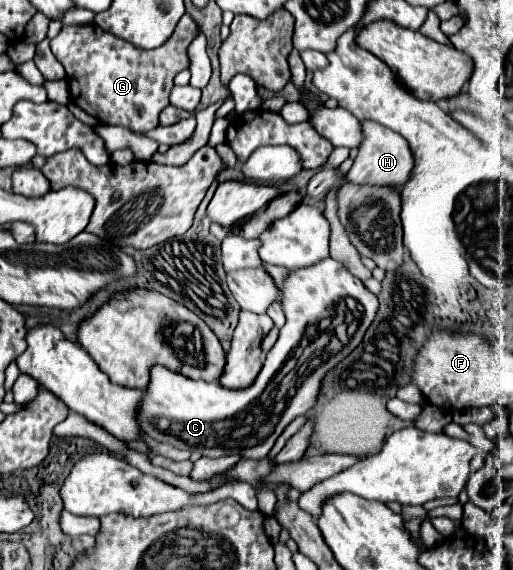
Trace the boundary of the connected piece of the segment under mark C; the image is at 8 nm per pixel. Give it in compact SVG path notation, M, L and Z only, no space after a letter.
M331 256L321 260L319 264L289 272L289 276L283 280L281 294L283 294L281 304L287 322L279 330L279 340L267 354L267 360L253 386L245 390L227 390L217 382L191 380L167 368L155 366L151 370L143 400L137 408L139 430L157 442L171 444L173 448L179 450L201 452L203 456L209 458L225 454L241 454L245 458L265 458L271 452L275 440L285 430L285 426L291 424L297 416L303 416L317 402L325 372L329 372L337 362L341 362L363 340L365 330L371 326L375 312L379 310L377 296L371 294L365 288L365 284L345 268L341 260L335 260Z

